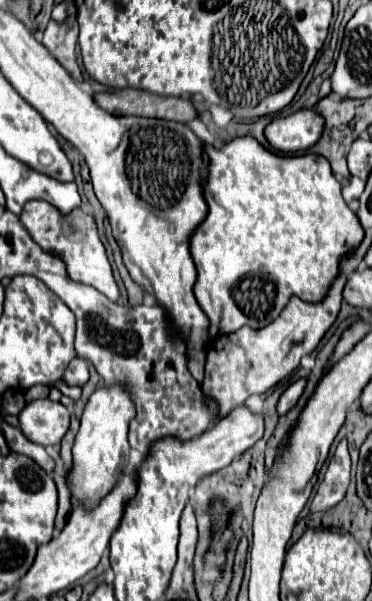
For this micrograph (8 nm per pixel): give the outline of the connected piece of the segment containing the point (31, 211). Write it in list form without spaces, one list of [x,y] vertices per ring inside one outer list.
[[[30,200],[30,202],[26,202],[26,206],[20,214],[20,222],[26,226],[26,230],[32,234],[34,242],[42,250],[64,256],[64,262],[68,266],[68,276],[74,282],[94,286],[96,290],[106,294],[112,302],[120,300],[120,290],[118,290],[118,284],[114,280],[108,256],[106,256],[106,248],[100,242],[94,216],[90,216],[82,208],[74,208],[70,214],[62,214],[56,206],[44,202],[44,200]]]

